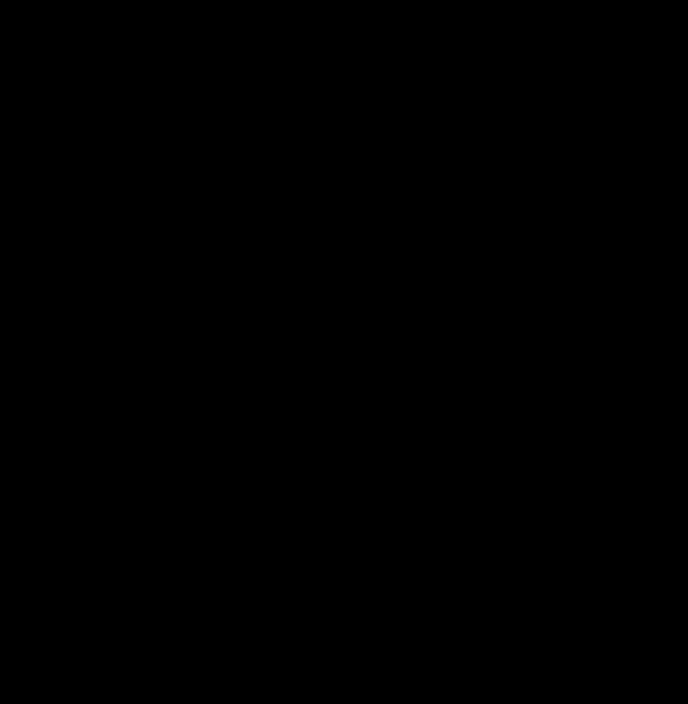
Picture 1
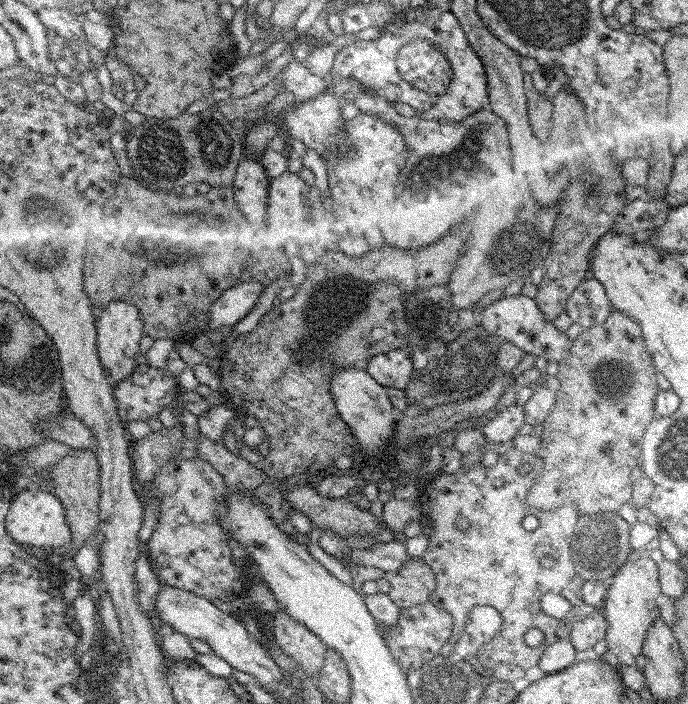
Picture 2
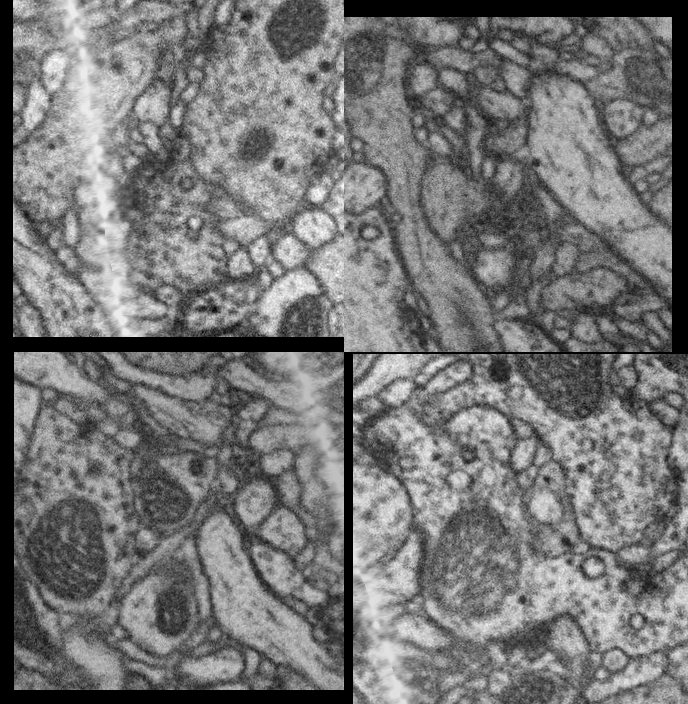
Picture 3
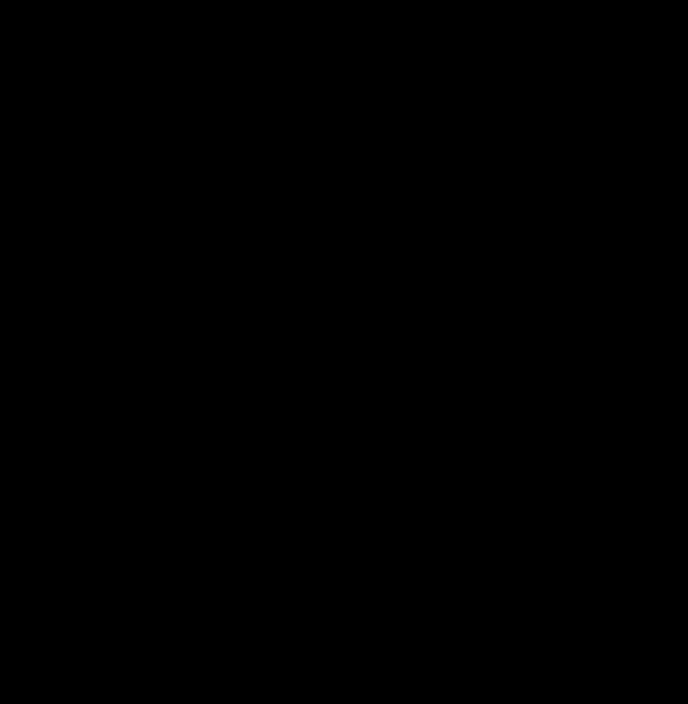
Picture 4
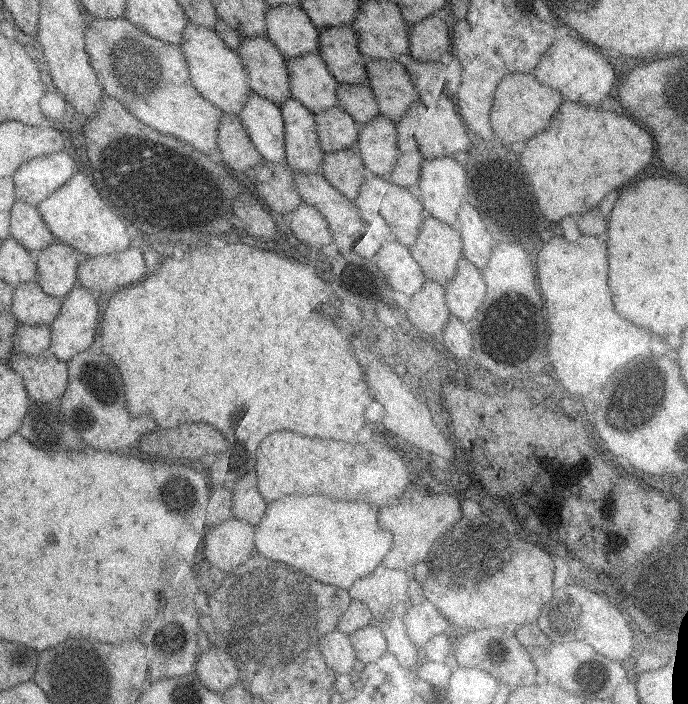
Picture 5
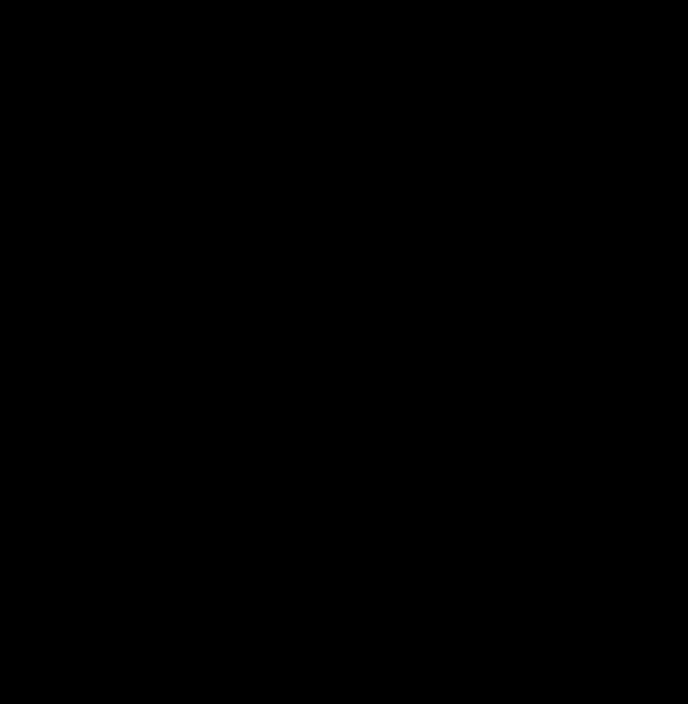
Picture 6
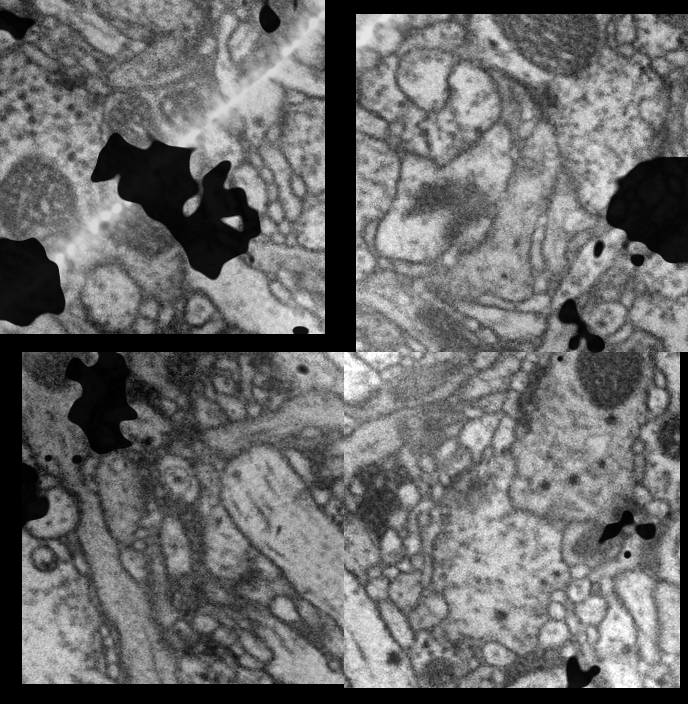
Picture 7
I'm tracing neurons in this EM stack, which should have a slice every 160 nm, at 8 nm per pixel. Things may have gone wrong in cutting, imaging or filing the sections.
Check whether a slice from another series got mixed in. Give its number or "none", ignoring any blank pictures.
5

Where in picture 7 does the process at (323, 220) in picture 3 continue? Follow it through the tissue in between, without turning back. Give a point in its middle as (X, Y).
(637, 590)

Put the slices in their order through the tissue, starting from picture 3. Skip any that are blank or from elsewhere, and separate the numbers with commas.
3, 7, 2

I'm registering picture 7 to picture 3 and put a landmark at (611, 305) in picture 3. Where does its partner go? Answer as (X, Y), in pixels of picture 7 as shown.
(302, 636)

